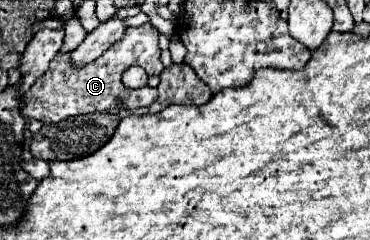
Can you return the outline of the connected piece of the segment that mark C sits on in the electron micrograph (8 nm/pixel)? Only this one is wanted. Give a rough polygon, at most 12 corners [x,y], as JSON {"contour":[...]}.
{"contour":[[146,22],[84,68],[56,54],[22,96],[42,124],[150,106],[156,88],[128,90],[122,72],[160,74],[158,30]]}

